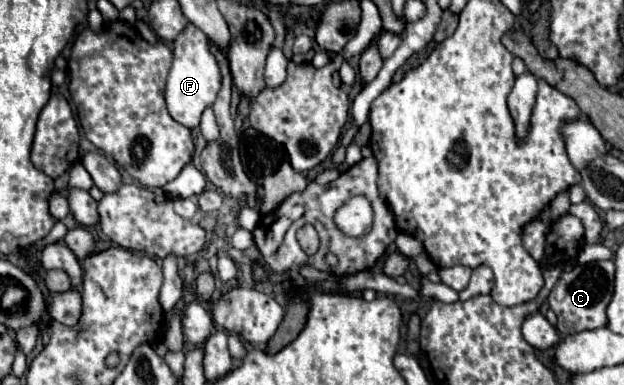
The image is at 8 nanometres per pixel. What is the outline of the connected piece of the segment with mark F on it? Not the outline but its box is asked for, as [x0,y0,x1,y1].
[165,23,221,129]

